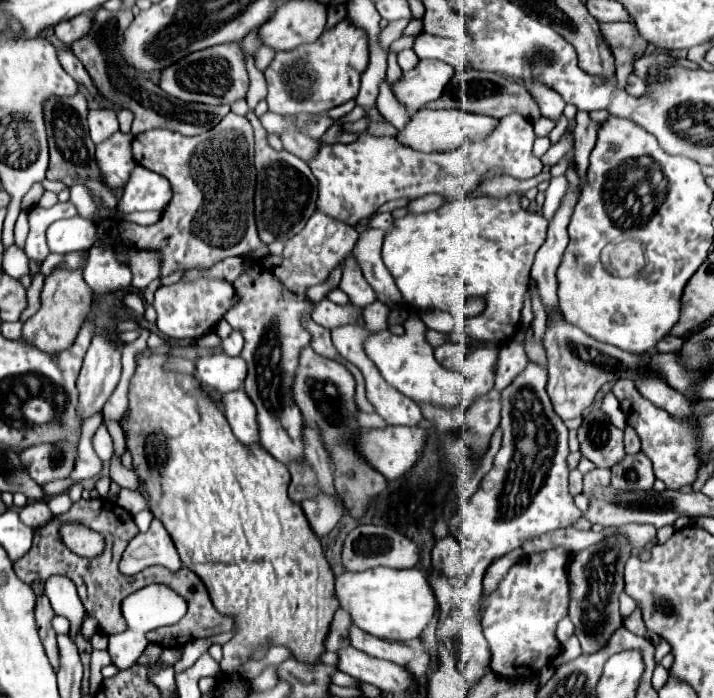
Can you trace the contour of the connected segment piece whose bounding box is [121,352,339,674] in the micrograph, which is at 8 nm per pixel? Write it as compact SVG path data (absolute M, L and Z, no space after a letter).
M149 352L149 354L141 354L141 356L137 356L137 366L135 366L135 374L133 374L133 378L131 378L131 384L129 384L129 406L127 406L127 416L125 416L125 420L121 422L121 428L123 428L123 432L125 432L125 440L127 440L127 450L131 452L131 456L133 456L133 468L135 468L135 472L139 474L139 482L141 482L141 486L139 486L139 490L141 490L141 494L147 498L147 502L149 502L149 506L151 506L151 512L153 512L153 516L155 518L159 518L161 522L163 522L163 526L165 526L165 530L169 532L169 536L173 538L173 542L175 542L175 548L177 548L177 552L179 552L179 556L181 556L181 562L187 566L187 568L191 568L195 574L199 574L201 576L201 580L203 580L203 584L207 586L207 590L209 590L209 596L211 596L211 600L213 600L213 606L219 610L219 612L225 612L225 614L233 614L235 616L235 630L237 630L237 634L227 642L227 644L223 644L223 657L220 661L221 671L230 674L233 672L237 672L239 667L243 664L243 662L247 662L247 656L251 654L251 650L257 646L257 644L261 644L261 642L265 642L265 644L283 644L283 646L287 646L291 652L293 652L293 656L297 658L297 660L301 660L301 662L317 662L319 660L319 656L325 652L325 646L323 646L323 640L325 640L325 636L327 636L327 632L329 632L329 622L331 622L331 618L333 618L333 614L335 614L335 610L339 608L339 600L337 600L337 594L335 594L335 578L333 578L333 572L331 572L331 568L329 568L329 564L327 564L327 560L325 560L325 556L323 556L323 548L321 548L321 542L317 540L317 536L313 536L313 532L311 532L311 528L309 528L309 524L307 524L307 520L305 520L305 516L303 516L303 510L301 510L301 506L297 506L297 504L291 504L291 500L289 500L289 496L287 496L287 488L289 488L289 480L291 480L291 474L289 474L289 470L287 470L287 466L285 464L279 464L269 452L265 452L259 444L251 444L251 446L245 446L245 444L241 444L235 436L233 436L233 432L231 432L231 428L229 428L229 424L227 424L227 420L225 420L225 416L223 416L223 412L221 412L221 406L207 394L207 390L199 384L199 380L195 378L195 376L191 376L191 374L183 374L183 372L173 372L173 370L167 370L165 368L165 362L167 362L167 354L159 354L159 352Z

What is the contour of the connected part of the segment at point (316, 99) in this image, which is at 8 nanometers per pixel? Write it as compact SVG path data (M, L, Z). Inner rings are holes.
M341 20L329 32L323 32L317 42L303 44L295 52L277 52L269 68L265 70L267 80L267 104L269 110L281 116L287 114L323 114L359 92L361 74L367 68L367 36L355 32L351 24Z

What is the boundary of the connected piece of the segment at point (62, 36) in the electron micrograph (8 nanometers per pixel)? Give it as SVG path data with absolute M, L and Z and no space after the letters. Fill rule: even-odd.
M79 14L73 20L65 20L59 22L55 26L55 36L65 44L71 46L71 42L79 40L79 36L83 36L83 32L87 32L87 24L91 24L91 18L87 14Z

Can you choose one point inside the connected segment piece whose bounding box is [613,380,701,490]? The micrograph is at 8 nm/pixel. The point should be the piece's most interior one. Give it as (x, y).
(669, 444)

